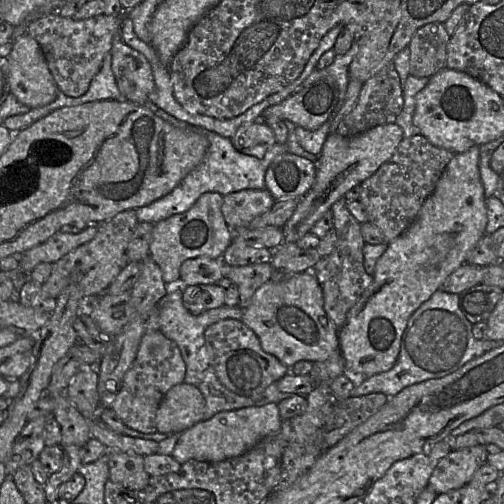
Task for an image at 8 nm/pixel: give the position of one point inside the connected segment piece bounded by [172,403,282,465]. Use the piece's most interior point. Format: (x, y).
(229, 434)

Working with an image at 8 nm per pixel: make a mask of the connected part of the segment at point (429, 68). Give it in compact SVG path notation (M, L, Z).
M434 22L419 28L408 45L409 74L430 78L446 67L450 35L444 24Z

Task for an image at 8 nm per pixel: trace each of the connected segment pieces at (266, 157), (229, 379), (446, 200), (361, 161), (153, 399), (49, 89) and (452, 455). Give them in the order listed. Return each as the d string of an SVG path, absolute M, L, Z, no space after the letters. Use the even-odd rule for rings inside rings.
M149 101L145 103L145 105L150 108L156 116L162 118L171 125L205 136L209 145L202 162L189 172L170 193L149 205L135 210L139 222L156 224L173 215L184 213L188 211L195 204L197 199L206 192L219 193L220 195L225 196L242 190L265 189L265 173L267 168L278 155L287 152L286 144L282 145L275 143L266 149L261 158L256 157L256 155L249 156L237 151L229 138L222 137L214 132L180 121L162 109L154 106Z
M224 319L212 324L205 330L204 339L218 380L237 395L250 397L260 394L290 373L291 368L263 351L257 335L241 320Z
M477 145L463 153L454 154L416 219L399 237L388 243L385 252L377 260L373 282L348 311L345 324L338 330L344 371L365 378L391 369L398 358L401 337L409 317L436 290L441 289L450 274L466 263L470 252L486 234L486 197L479 161L480 146Z
M396 123L379 125L350 137L332 132L318 156L315 180L311 189L299 199L294 213L282 228L283 241L296 243L310 232L312 226L331 209L336 201L344 198L351 188L360 185L387 162L403 139L403 130Z
M161 331L146 332L141 338L136 358L123 378L120 391L108 407L130 429L152 434L157 432L156 413L165 394L175 385L184 382L186 364L175 342Z
M26 33L15 39L8 61L10 91L19 102L32 109L55 100L59 88L33 37Z
M482 444L460 450L451 450L444 458L439 460L426 487L431 487L439 495L470 483L477 469L486 464L487 456L486 446Z

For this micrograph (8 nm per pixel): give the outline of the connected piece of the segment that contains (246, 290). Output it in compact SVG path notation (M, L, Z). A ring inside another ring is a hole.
M270 263L247 266L228 266L227 278L234 282L239 292L239 307L243 310L250 305L256 290L274 280L274 268Z

